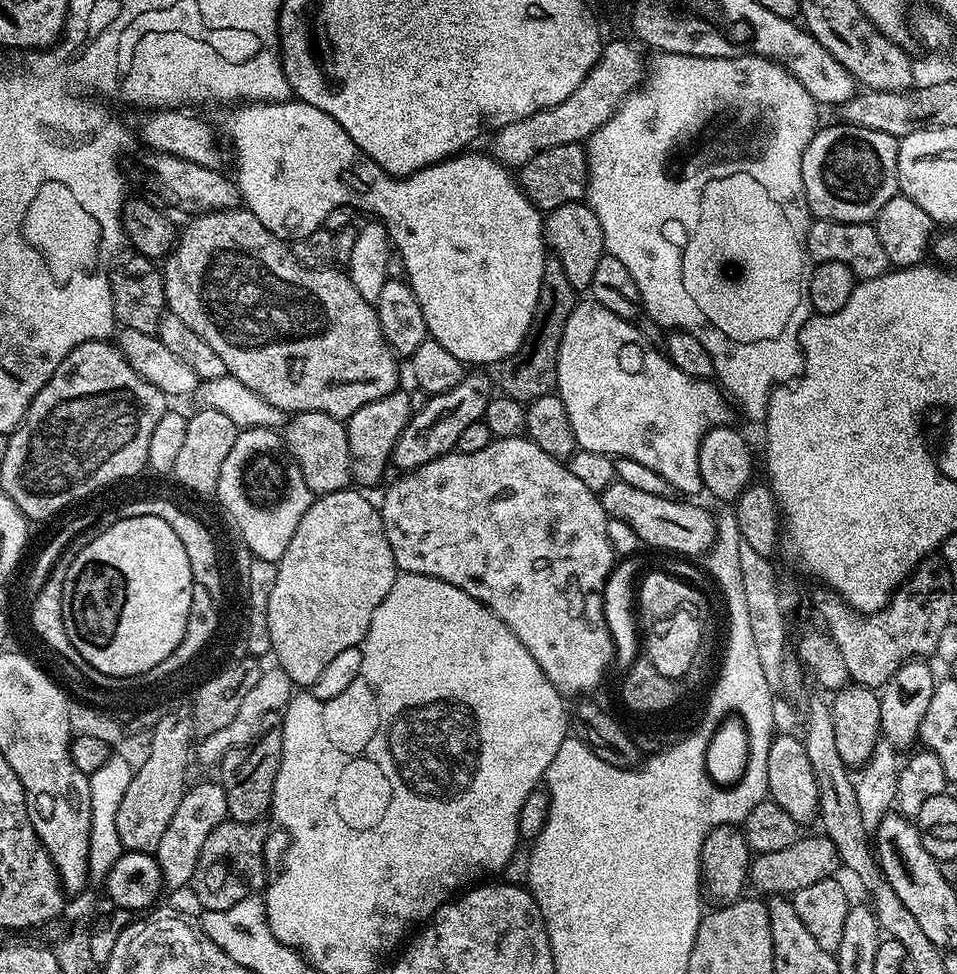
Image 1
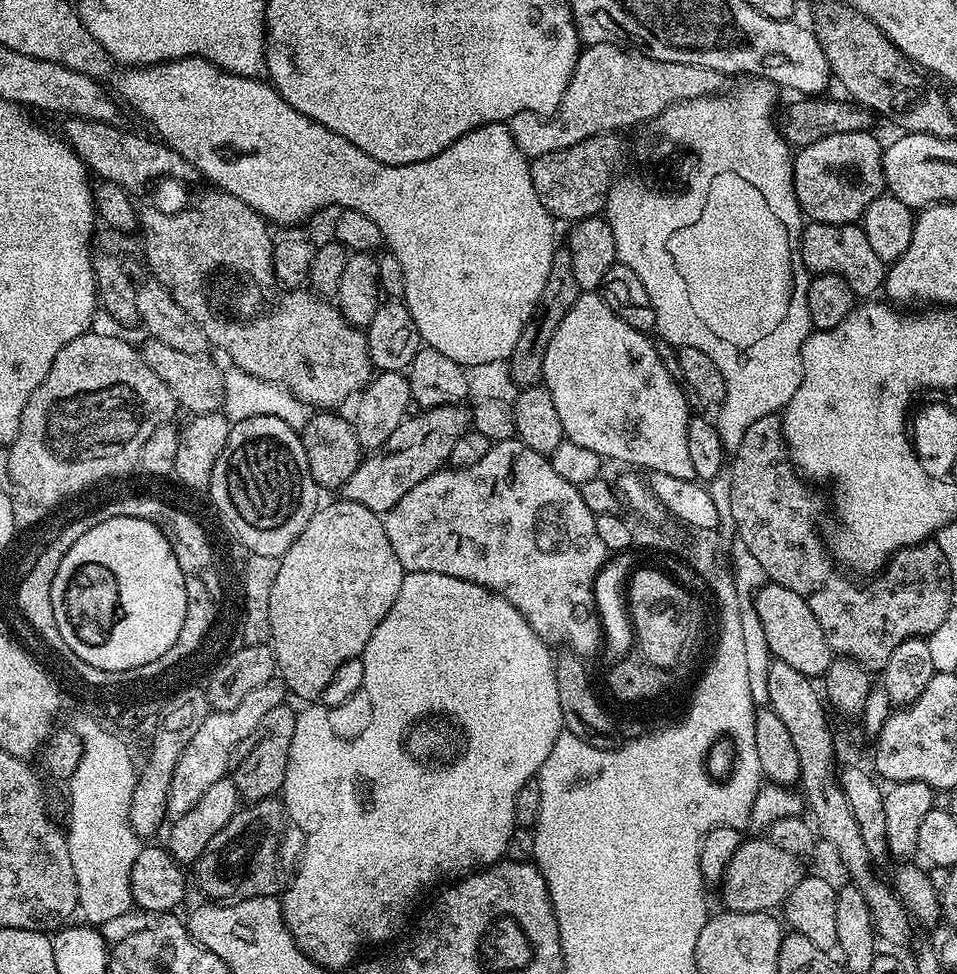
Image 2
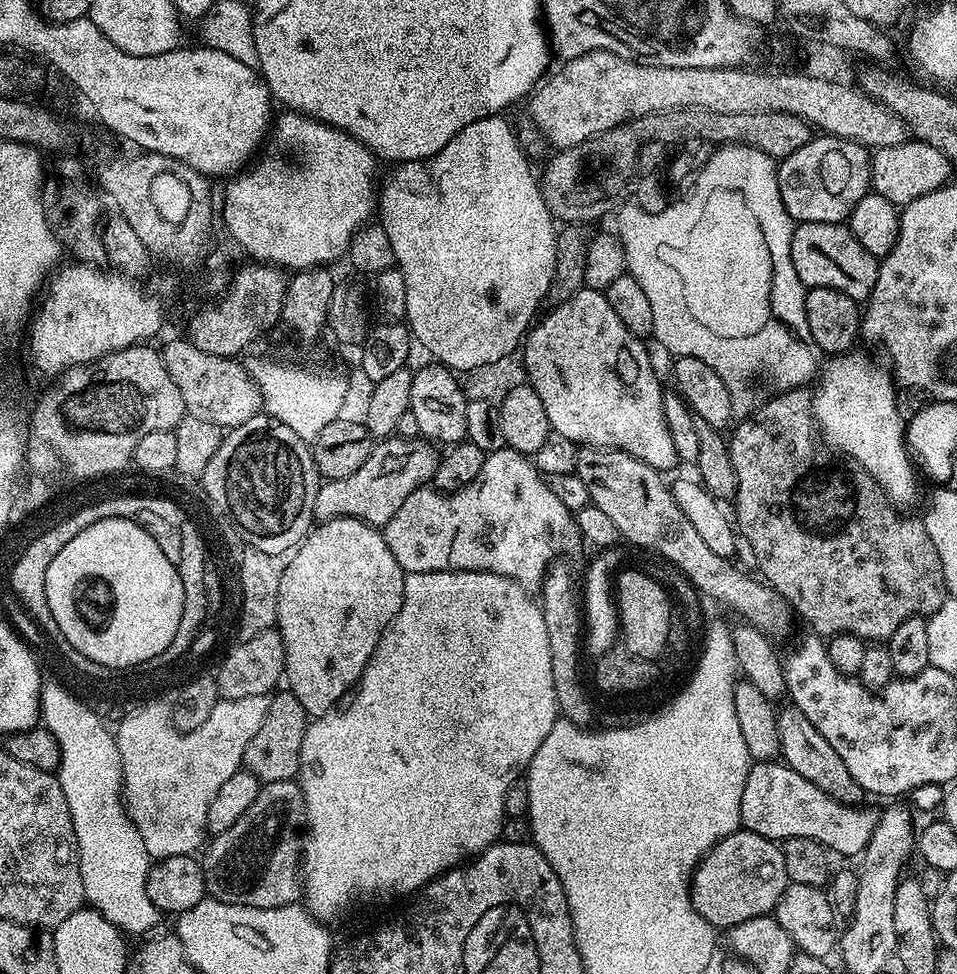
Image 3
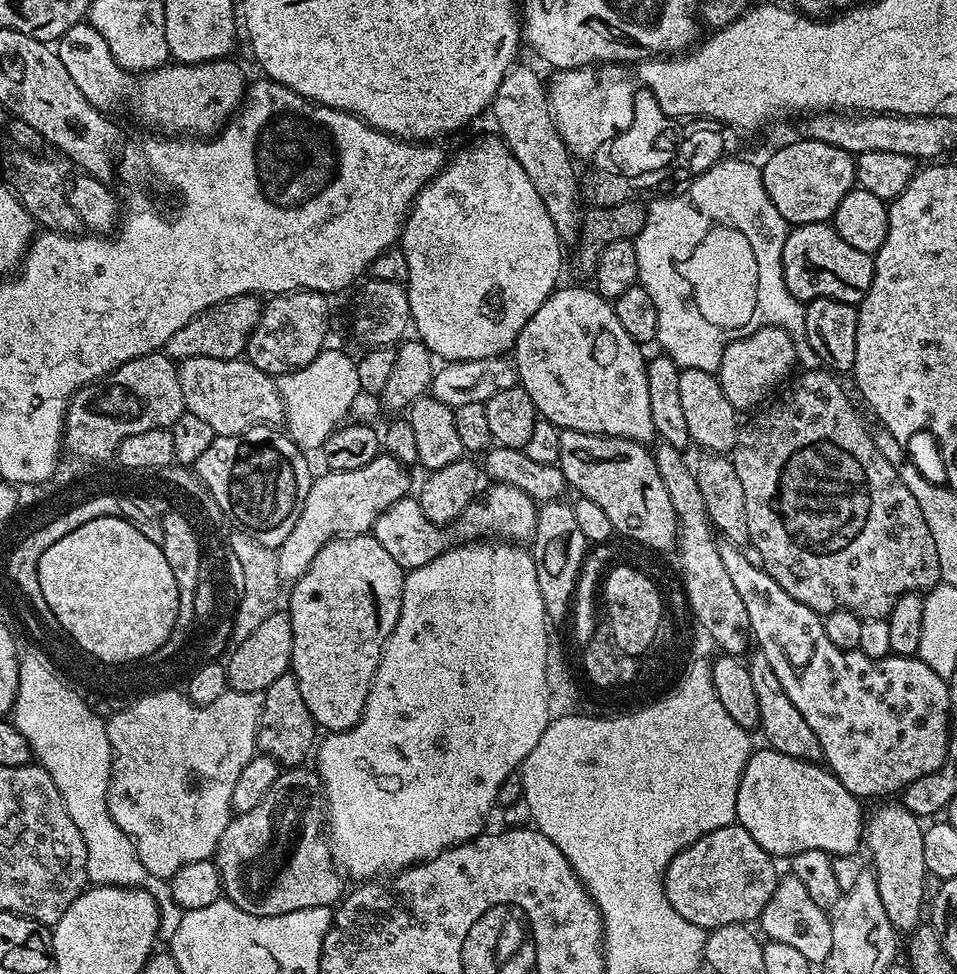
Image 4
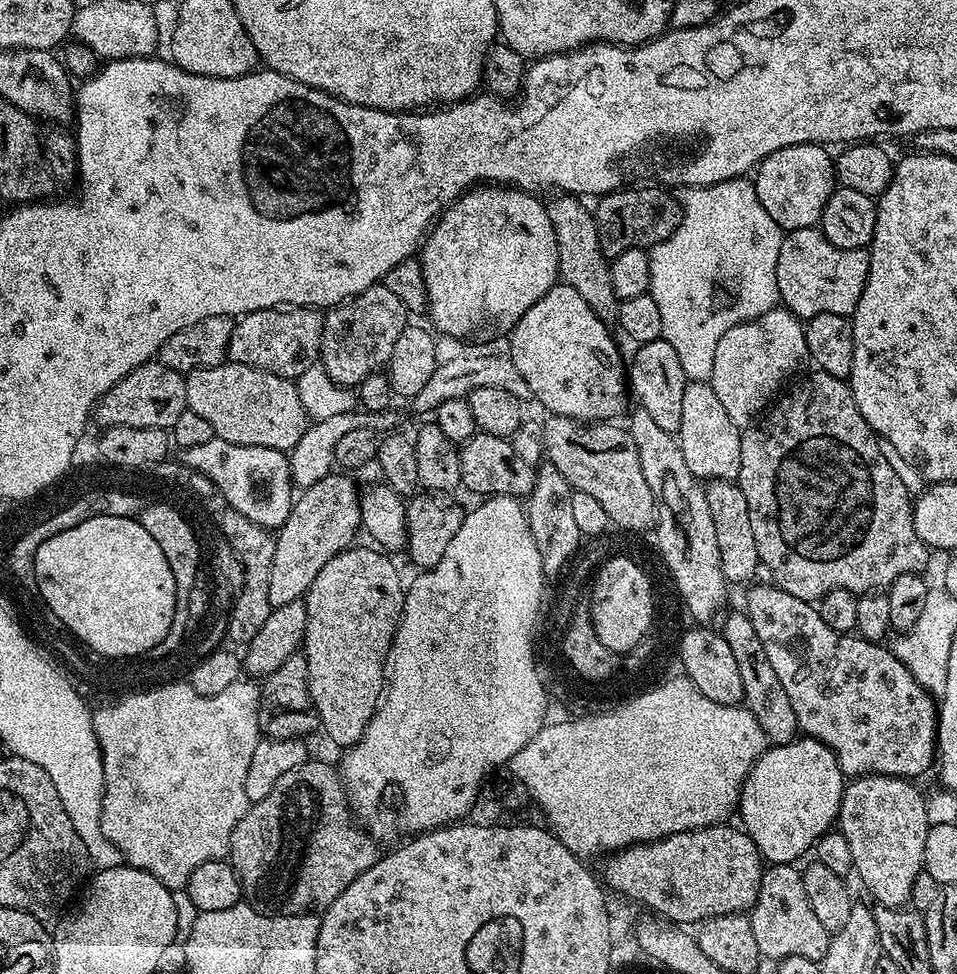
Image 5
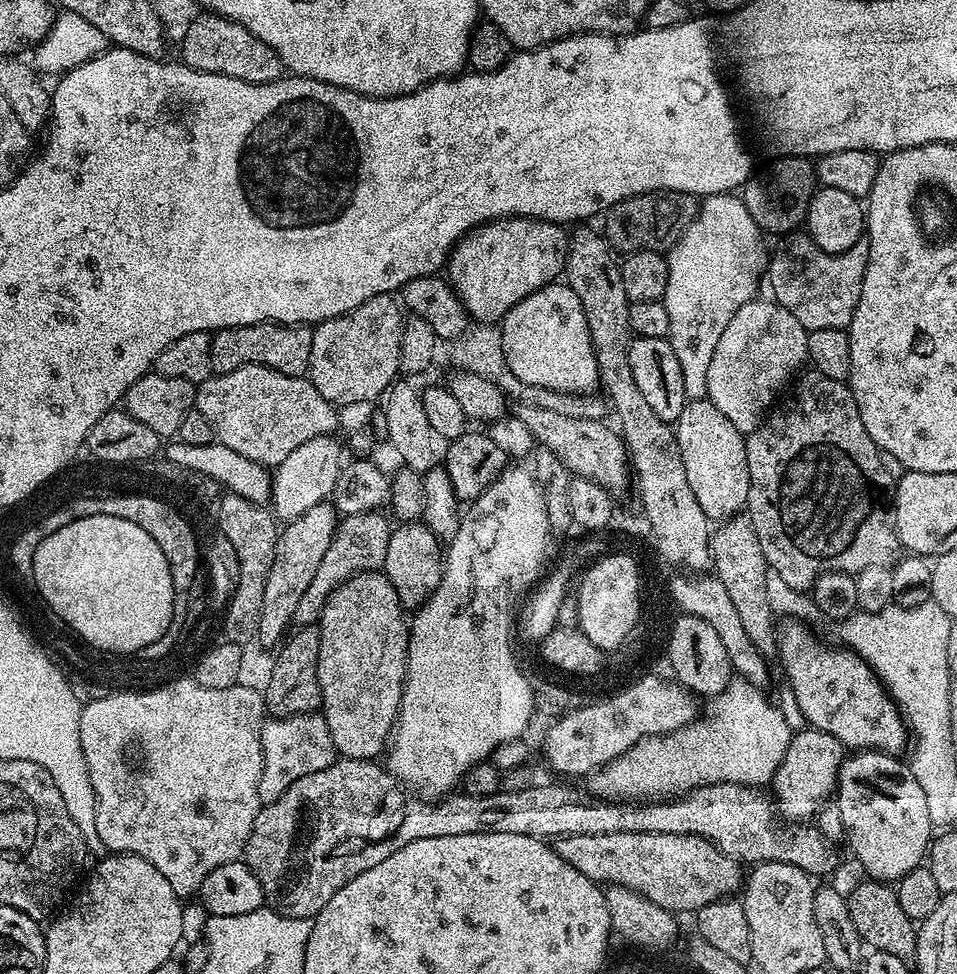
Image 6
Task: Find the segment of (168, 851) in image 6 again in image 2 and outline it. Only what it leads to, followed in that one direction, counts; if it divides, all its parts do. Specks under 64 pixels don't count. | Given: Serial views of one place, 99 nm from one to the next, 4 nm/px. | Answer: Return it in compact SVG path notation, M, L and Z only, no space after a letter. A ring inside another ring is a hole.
M273 678L251 691L247 700L234 706L234 710L226 710L225 716L219 716L217 721L208 720L205 728L201 729L201 734L190 740L190 746L186 746L182 758L178 758L178 766L174 770L168 794L168 811L173 817L186 814L190 806L194 806L194 802L198 802L198 798L202 798L202 794L206 794L210 786L214 786L214 782L229 775L233 750L240 745L242 738L254 734L258 722L262 722L262 717L269 710L274 710L274 706L285 703L285 700L284 681Z

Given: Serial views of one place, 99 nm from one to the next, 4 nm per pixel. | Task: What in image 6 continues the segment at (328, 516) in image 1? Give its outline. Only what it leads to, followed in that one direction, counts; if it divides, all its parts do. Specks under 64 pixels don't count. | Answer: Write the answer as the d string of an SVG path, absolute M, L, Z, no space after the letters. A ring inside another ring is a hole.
M383 571L365 572L347 580L342 586L338 586L330 594L326 606L322 610L318 621L320 629L320 645L318 646L318 686L320 687L320 702L322 715L326 718L326 726L330 726L330 738L334 738L334 746L337 753L345 760L370 760L375 761L376 755L385 751L390 737L396 727L396 715L400 712L400 699L404 693L404 675L406 674L406 662L408 661L408 629L409 621L404 620L406 609L400 603L394 586L388 581Z

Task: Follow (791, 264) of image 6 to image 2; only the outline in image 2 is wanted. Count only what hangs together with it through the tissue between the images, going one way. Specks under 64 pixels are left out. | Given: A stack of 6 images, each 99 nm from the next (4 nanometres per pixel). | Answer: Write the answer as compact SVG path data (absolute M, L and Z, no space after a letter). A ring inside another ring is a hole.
M805 223L804 230L800 234L800 257L809 273L829 272L846 278L850 290L857 298L875 297L884 287L886 265L882 262L882 258L878 258L878 254L874 254L870 241L859 223Z

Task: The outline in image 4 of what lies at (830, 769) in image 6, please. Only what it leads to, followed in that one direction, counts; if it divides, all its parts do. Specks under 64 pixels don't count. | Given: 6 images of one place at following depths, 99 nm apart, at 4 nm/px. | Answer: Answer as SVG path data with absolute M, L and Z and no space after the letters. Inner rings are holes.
M767 746L761 749L749 756L739 782L738 802L735 803L737 823L774 858L791 858L795 853L812 849L822 850L832 857L855 855L861 849L866 823L861 799L850 794L827 767L815 761L778 754Z

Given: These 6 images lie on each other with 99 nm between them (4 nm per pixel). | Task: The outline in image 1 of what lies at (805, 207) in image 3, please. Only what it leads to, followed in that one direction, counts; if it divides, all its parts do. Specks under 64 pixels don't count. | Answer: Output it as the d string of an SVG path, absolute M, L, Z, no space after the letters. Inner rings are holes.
M833 122L829 128L821 127L810 146L806 146L806 154L802 154L802 182L808 195L808 209L812 212L813 217L817 220L837 220L838 222L854 222L855 224L866 224L875 221L876 216L890 202L890 198L898 195L898 146L899 139L890 134L882 134L882 130L866 130L862 126L853 124L841 124Z

